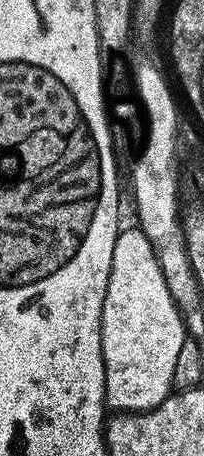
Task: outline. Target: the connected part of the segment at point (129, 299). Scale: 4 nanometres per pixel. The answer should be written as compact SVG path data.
M132 225L132 228L121 230L120 236L114 241L114 261L110 265L110 277L108 278L108 288L106 289L106 301L102 309L102 321L100 322L100 332L102 333L102 353L104 354L104 397L107 406L116 413L135 413L138 411L149 411L158 405L167 395L172 394L174 388L174 365L177 364L178 353L181 352L182 343L186 336L184 318L181 315L177 300L172 300L172 291L168 288L168 279L165 268L160 267L155 259L154 249L151 248L150 241L146 239L140 228Z

